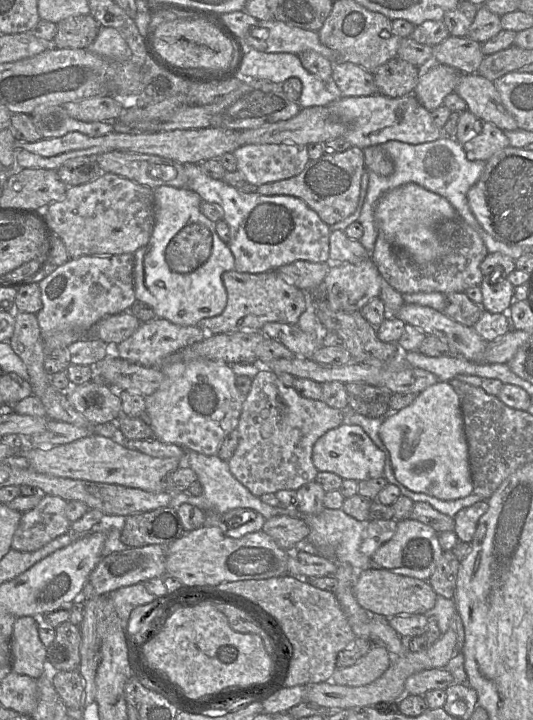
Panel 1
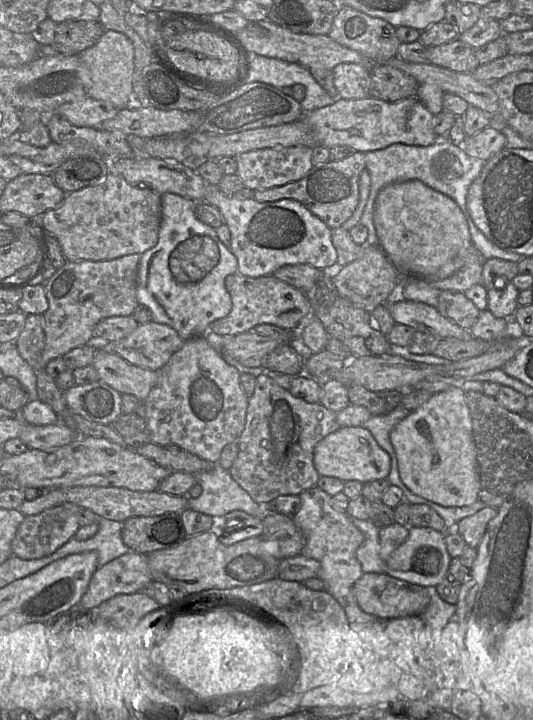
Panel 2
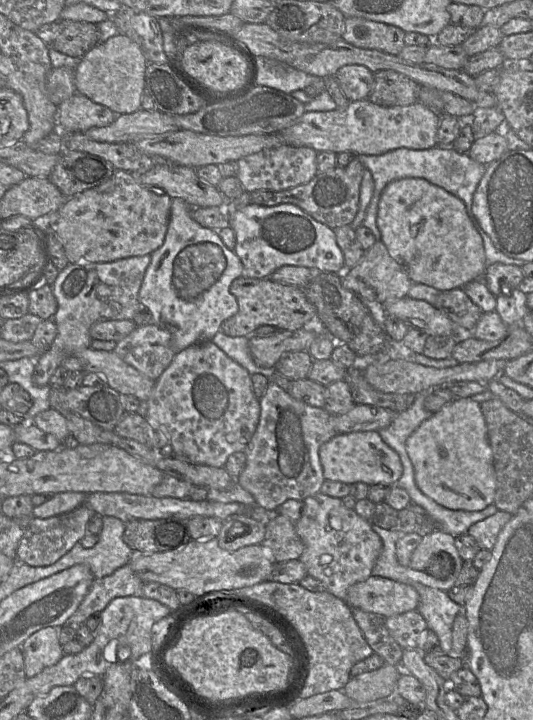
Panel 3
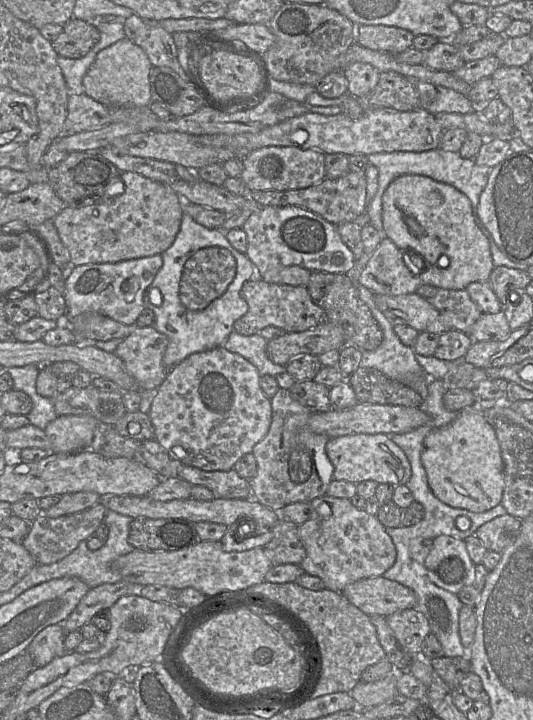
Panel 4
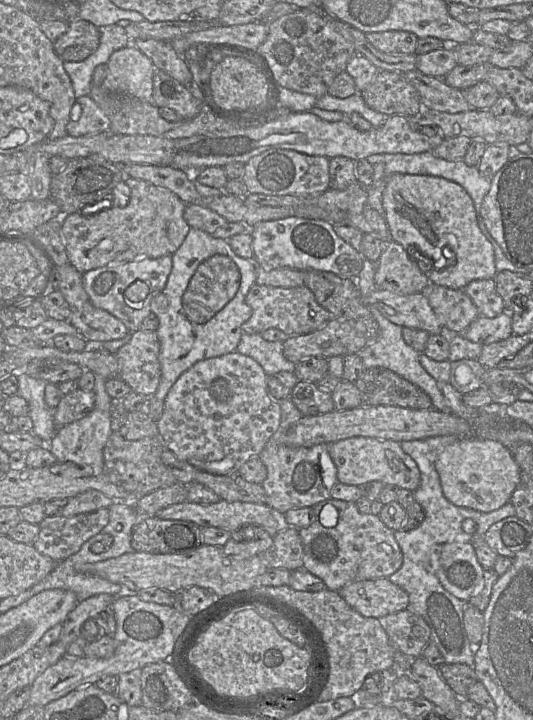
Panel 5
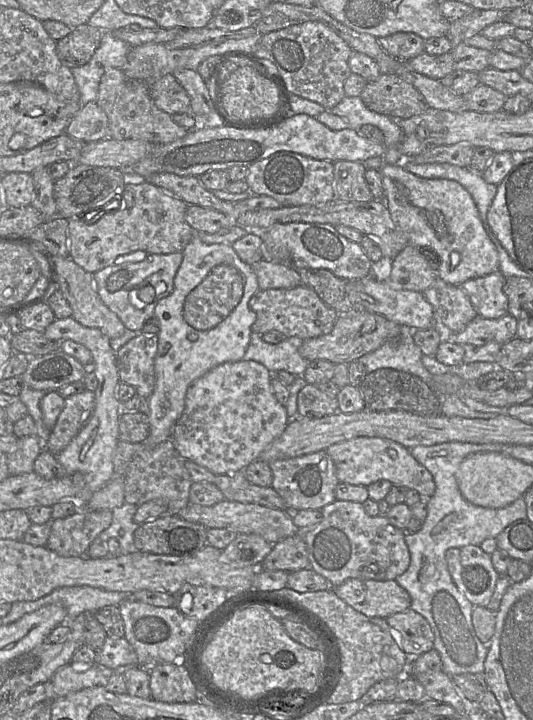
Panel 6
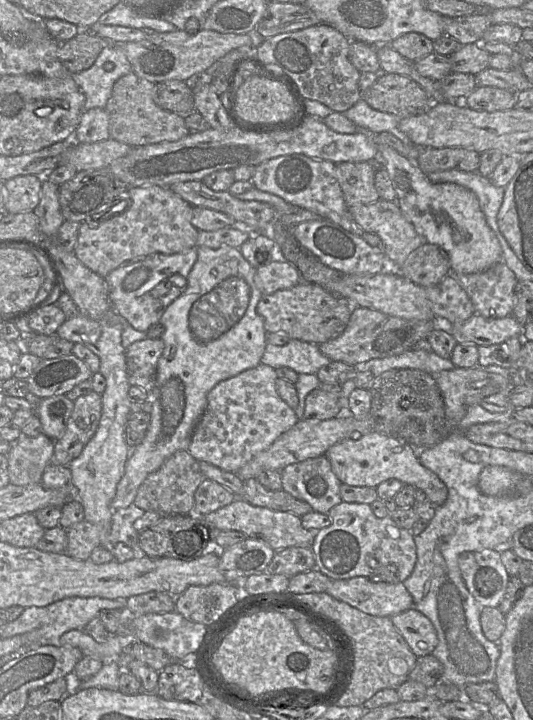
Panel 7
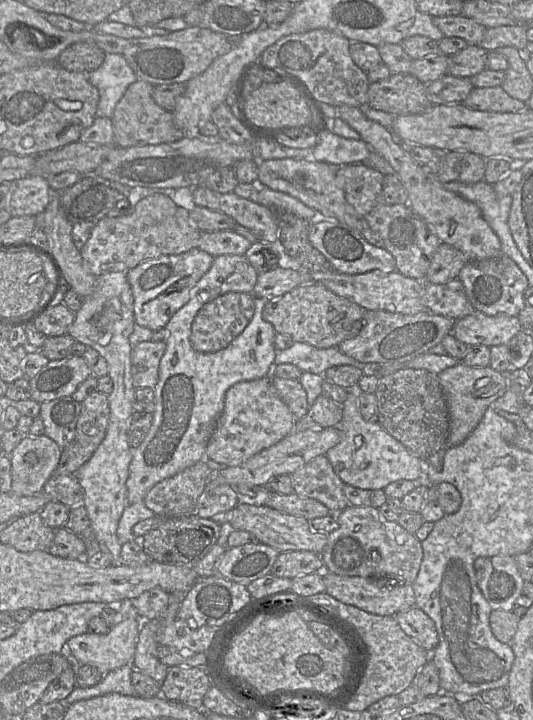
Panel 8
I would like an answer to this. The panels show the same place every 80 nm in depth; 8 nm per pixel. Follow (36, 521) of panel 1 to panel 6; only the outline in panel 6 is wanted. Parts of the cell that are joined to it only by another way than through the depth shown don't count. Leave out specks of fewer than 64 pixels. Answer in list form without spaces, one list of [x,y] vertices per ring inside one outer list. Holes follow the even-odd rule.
[[[80,508],[66,518],[51,520],[46,547],[63,557],[80,557],[112,522],[112,511]]]

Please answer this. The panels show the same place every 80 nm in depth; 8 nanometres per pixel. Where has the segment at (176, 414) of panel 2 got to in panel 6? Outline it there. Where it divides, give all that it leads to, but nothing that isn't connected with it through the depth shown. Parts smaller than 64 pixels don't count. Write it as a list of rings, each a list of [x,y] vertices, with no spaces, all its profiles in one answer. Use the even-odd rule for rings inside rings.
[[[242,359],[216,366],[194,381],[185,398],[185,408],[173,427],[170,440],[182,459],[188,459],[215,475],[242,472],[279,437],[290,421],[286,407],[272,392],[273,374],[261,363]]]

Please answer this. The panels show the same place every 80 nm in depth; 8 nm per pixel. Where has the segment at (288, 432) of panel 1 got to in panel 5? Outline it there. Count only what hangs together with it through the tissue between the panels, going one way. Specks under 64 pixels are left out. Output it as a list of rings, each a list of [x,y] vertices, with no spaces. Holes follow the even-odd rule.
[[[290,396],[284,397],[279,403],[281,407],[279,428],[258,456],[267,468],[267,477],[261,484],[266,494],[265,503],[285,513],[293,508],[315,506],[331,498],[331,490],[338,479],[337,468],[328,452],[327,443],[311,447],[292,447],[282,443],[283,435],[303,417],[303,414]]]

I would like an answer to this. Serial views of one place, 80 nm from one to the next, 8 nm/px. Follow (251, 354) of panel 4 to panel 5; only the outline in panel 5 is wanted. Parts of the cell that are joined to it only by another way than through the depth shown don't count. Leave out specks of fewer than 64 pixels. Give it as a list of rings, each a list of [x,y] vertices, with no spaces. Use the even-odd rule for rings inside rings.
[[[243,333],[236,351],[258,362],[267,376],[295,370],[296,363],[287,360],[283,354],[283,341],[268,341],[260,334]]]

